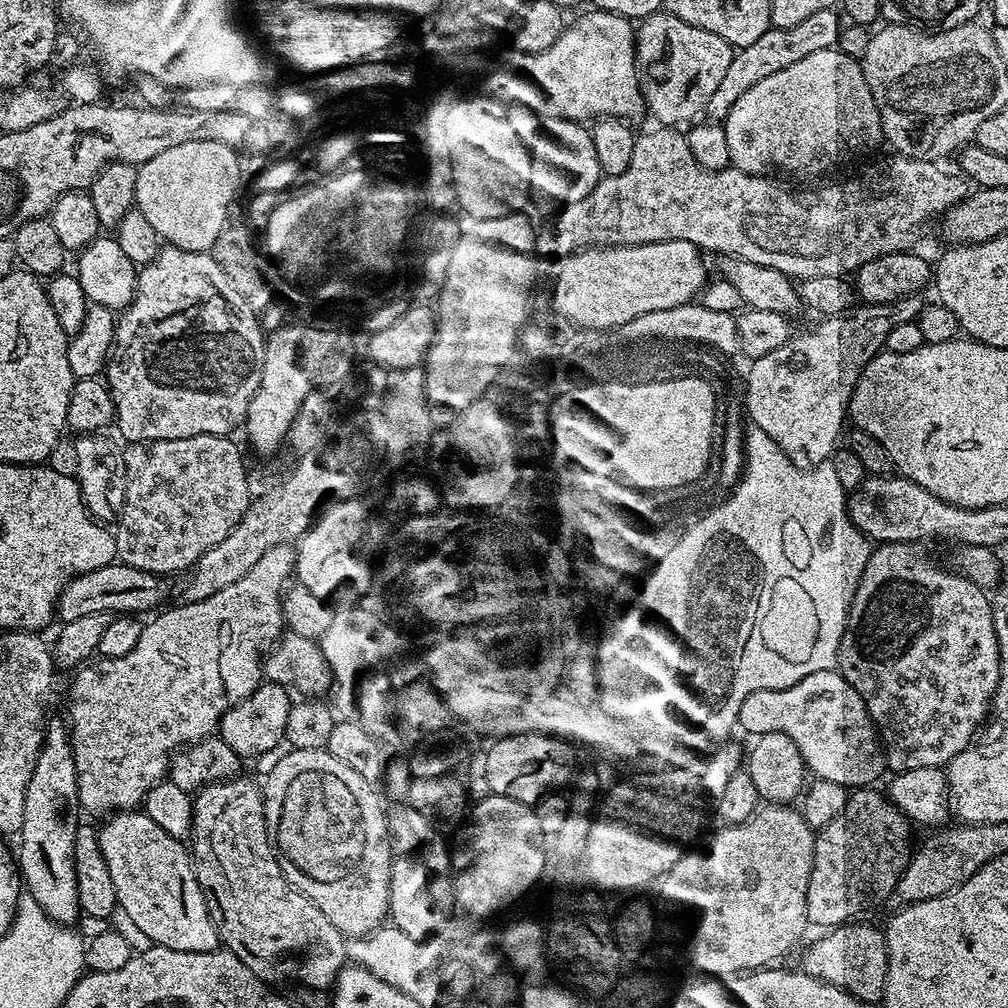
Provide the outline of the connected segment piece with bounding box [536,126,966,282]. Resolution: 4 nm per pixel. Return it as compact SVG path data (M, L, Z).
M656 126L653 129L653 132L643 133L641 131L637 135L634 142L634 154L630 157L630 166L626 166L626 170L622 174L614 174L613 176L601 175L598 186L594 186L594 190L590 190L590 194L586 194L586 198L582 198L578 202L570 202L563 205L557 211L560 213L553 220L546 221L542 226L539 225L536 234L536 252L541 257L544 255L563 258L572 256L575 252L583 250L583 248L617 248L618 246L634 246L635 244L653 244L663 240L689 240L694 242L697 248L705 253L711 254L711 252L716 252L715 254L720 256L737 256L746 262L758 262L758 266L777 268L782 270L782 274L786 274L789 278L795 278L797 281L803 282L810 278L852 274L855 273L857 268L861 268L863 264L870 262L874 258L885 256L891 252L903 252L911 249L915 245L912 243L916 240L916 231L927 220L934 219L933 221L935 221L937 218L943 217L946 209L953 208L966 195L966 189L964 189L965 181L959 175L956 175L957 177L947 176L940 169L941 165L939 163L930 160L911 160L909 156L899 154L889 155L889 160L884 160L877 168L870 169L861 180L844 180L841 184L828 184L825 188L816 188L813 192L796 193L792 188L783 188L776 181L776 178L746 174L742 170L731 166L717 172L706 170L702 166L698 166L698 162L688 145L687 135L683 131L680 132L680 130L672 126Z

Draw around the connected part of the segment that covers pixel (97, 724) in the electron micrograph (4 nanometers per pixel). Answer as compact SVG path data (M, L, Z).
M275 544L238 578L230 586L222 586L216 594L210 594L208 598L202 598L198 602L189 604L181 603L180 608L172 608L169 612L161 614L157 620L147 621L142 630L142 638L138 638L134 650L130 654L122 654L122 658L100 658L95 662L89 662L75 673L72 680L72 689L68 692L68 716L66 723L72 737L72 753L74 754L74 766L78 774L78 798L80 807L85 813L104 812L103 814L115 814L136 810L143 805L146 794L153 786L159 784L170 772L170 761L174 753L190 744L197 744L199 740L205 740L213 735L220 727L220 720L238 702L250 698L254 690L262 683L262 657L273 644L281 639L286 628L286 604L282 597L289 587L294 576L296 566L296 549L292 544Z

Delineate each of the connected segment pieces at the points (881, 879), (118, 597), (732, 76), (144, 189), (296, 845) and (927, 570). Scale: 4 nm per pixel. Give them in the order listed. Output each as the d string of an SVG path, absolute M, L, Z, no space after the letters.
M872 786L857 787L849 795L846 810L838 814L834 822L830 822L825 828L816 832L810 886L806 890L806 914L809 925L817 924L817 929L837 928L839 924L855 921L863 917L860 916L863 912L878 907L887 896L889 899L895 893L898 878L904 873L904 868L913 855L913 825L883 791L880 793L875 790L876 788Z
M113 562L102 566L98 570L82 572L72 577L67 586L60 592L60 601L56 603L56 616L63 622L74 622L74 618L82 618L91 612L111 612L113 614L141 614L148 612L159 600L168 596L168 583L165 577L156 572L138 570L129 564Z
M827 8L818 10L818 14L810 14L810 18L802 18L802 22L798 22L796 26L770 27L766 34L761 34L755 42L750 42L750 46L735 49L722 82L704 103L703 115L712 122L724 121L730 114L730 106L734 106L734 102L738 102L738 98L742 98L742 94L746 94L750 86L758 86L762 78L770 78L770 74L786 70L786 66L794 66L794 62L802 62L802 58L809 54L818 54L818 50L837 47L841 27L841 17L832 8Z
M185 142L183 146L174 146L171 150L165 150L164 153L158 154L158 158L150 158L150 162L137 167L136 207L142 210L142 214L146 214L147 220L150 221L150 226L154 226L154 230L159 234L161 241L165 245L181 248L182 250L190 250L191 252L211 253L218 234L224 229L224 223L228 221L230 215L228 207L231 206L232 199L235 198L236 191L240 188L240 160L236 156L239 156L237 149L230 146L222 146L222 142Z
M297 748L285 751L285 756L273 766L268 772L268 781L263 781L262 791L264 794L264 813L266 814L266 826L268 827L268 837L272 839L272 846L276 849L278 866L282 866L282 874L294 887L300 891L314 906L318 906L322 914L330 919L330 922L337 926L338 930L345 937L363 937L381 927L387 919L388 899L390 898L390 878L391 864L394 859L394 849L392 842L388 838L388 818L386 808L380 805L382 796L374 789L373 781L362 778L355 770L350 770L350 766L345 766L343 762L338 762L332 754L323 748L318 750L298 750Z
M920 542L907 544L881 544L877 543L872 549L870 558L866 562L866 570L862 570L862 578L858 582L858 590L852 599L852 605L848 611L848 626L842 634L840 649L836 655L838 671L861 695L866 704L870 718L873 720L879 739L883 745L885 765L893 773L906 770L919 770L921 766L934 766L944 768L962 750L973 747L976 731L984 724L984 719L993 711L992 699L996 697L998 690L998 678L1000 677L1000 651L998 650L998 638L994 630L994 614L992 613L992 601L989 593L978 587L974 582L960 575L959 571L949 570L947 567L939 568L930 557L924 553L925 545Z

